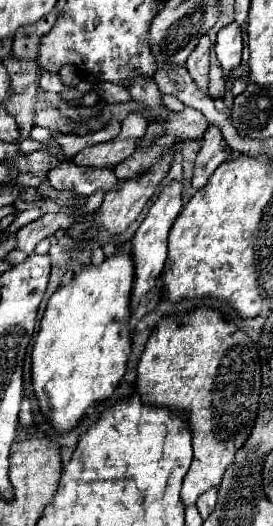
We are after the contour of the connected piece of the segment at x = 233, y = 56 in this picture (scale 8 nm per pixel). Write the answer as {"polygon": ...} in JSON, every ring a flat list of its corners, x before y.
{"polygon":[[232,21,230,25,226,25,218,31,214,49,216,49,218,61,222,63,224,77,227,77,224,97,230,97,234,101,230,78,232,77,232,69,242,63,242,31,240,31,240,25,236,21]]}

